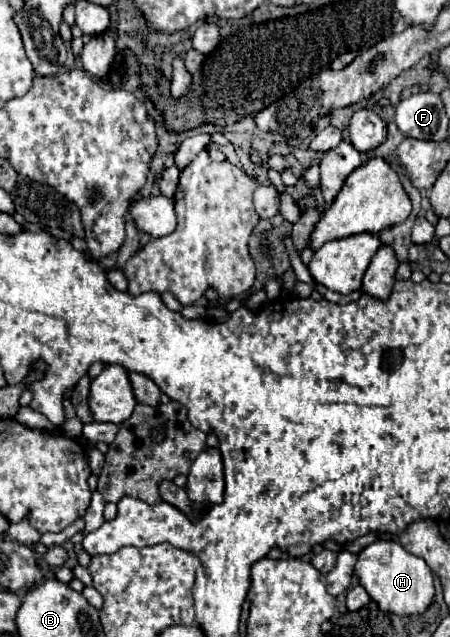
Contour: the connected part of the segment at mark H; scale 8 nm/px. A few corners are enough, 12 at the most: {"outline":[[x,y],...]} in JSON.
{"outline":[[376,540],[354,572],[384,612],[422,614],[434,598],[426,562]]}

